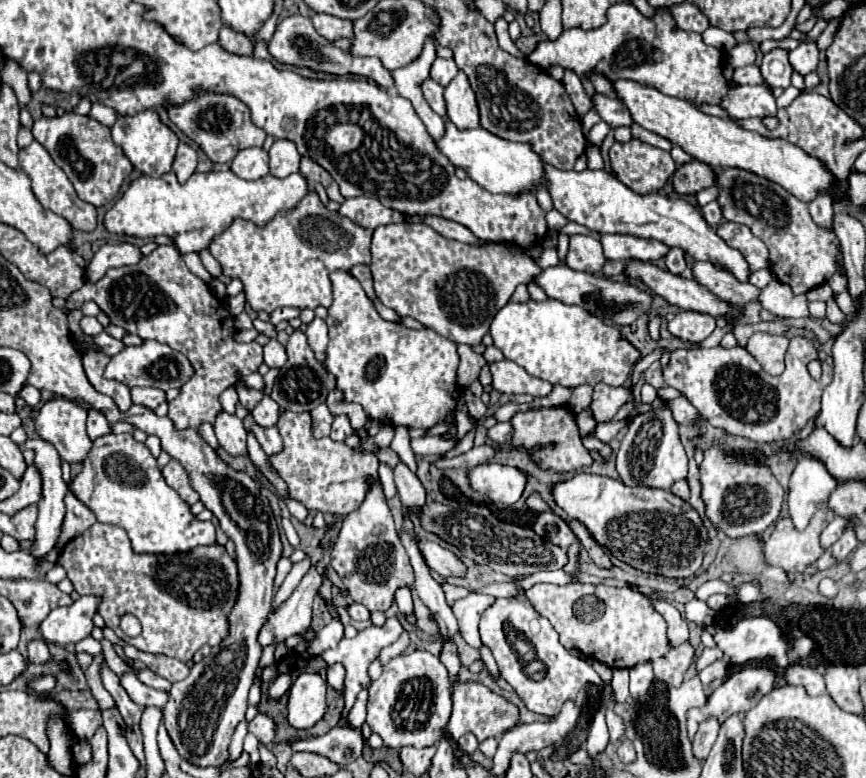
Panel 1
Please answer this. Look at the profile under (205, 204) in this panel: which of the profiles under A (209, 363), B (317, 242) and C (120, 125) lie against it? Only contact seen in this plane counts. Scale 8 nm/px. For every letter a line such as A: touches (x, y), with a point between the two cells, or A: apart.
A: touches (176, 248)
B: touches (257, 223)
C: touches (156, 177)

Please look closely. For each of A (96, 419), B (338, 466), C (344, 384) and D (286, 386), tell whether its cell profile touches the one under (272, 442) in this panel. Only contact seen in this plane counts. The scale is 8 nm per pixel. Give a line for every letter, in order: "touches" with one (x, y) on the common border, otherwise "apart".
A: apart
B: touches (281, 443)
C: apart
D: apart

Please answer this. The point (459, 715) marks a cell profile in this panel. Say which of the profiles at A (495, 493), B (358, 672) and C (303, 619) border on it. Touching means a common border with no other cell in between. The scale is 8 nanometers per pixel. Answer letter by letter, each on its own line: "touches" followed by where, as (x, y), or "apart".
A: apart
B: apart
C: apart

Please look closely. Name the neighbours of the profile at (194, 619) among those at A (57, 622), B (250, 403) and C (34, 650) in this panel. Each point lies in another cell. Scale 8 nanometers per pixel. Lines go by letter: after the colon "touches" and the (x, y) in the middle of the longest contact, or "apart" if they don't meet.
A: touches (95, 595)
B: apart
C: apart

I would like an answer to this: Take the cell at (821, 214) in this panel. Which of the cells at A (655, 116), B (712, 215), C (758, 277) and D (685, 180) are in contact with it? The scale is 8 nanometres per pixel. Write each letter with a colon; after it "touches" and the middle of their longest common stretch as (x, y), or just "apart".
A: touches (820, 193)
B: apart
C: apart
D: apart

